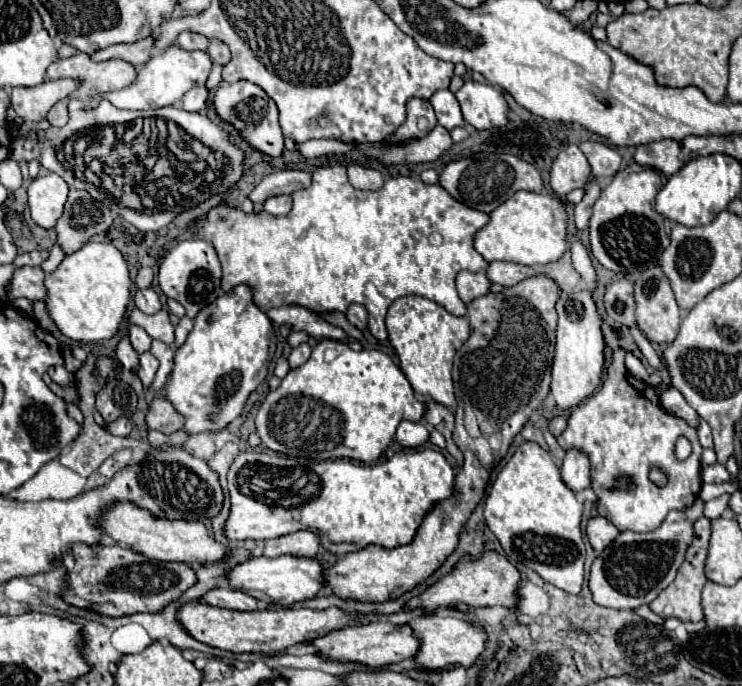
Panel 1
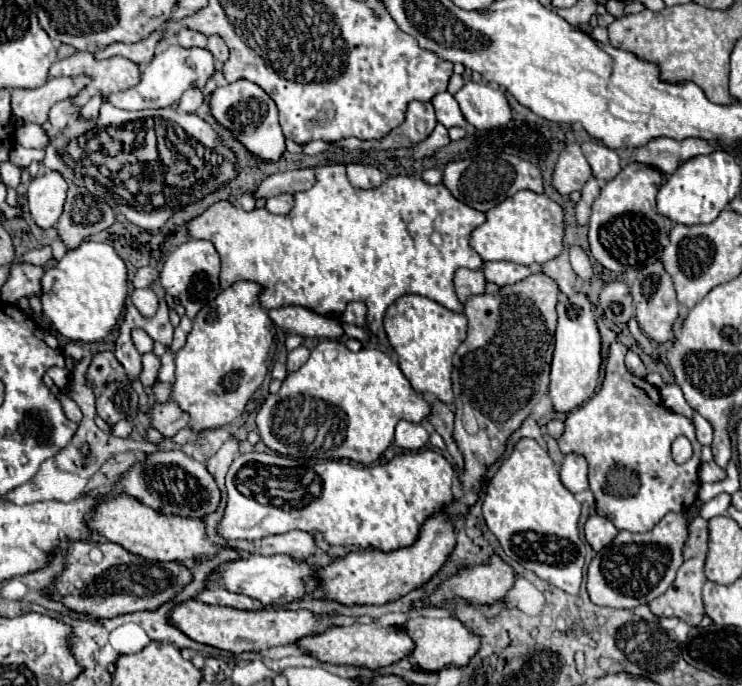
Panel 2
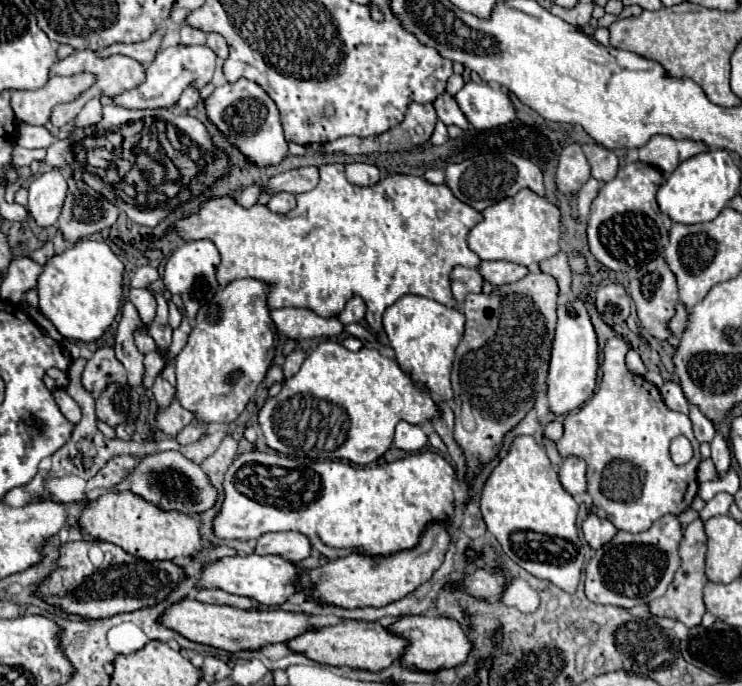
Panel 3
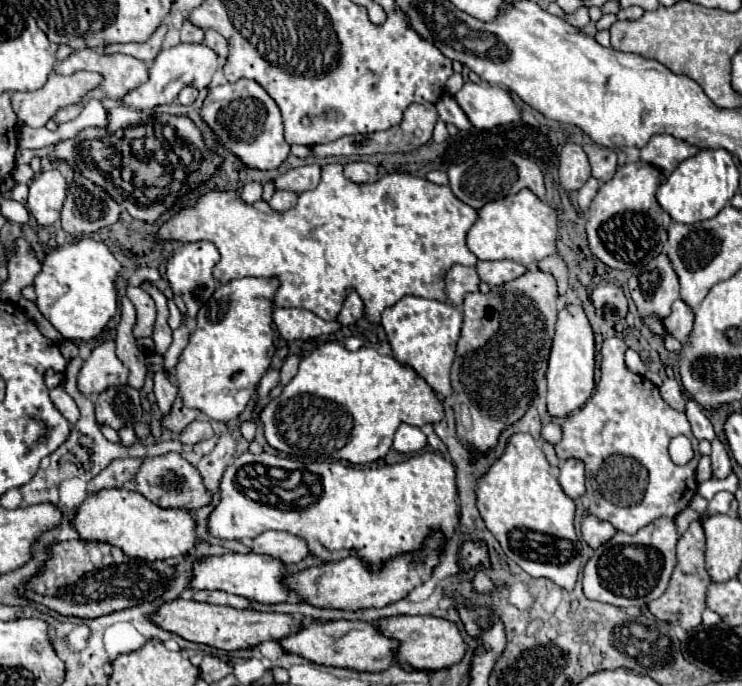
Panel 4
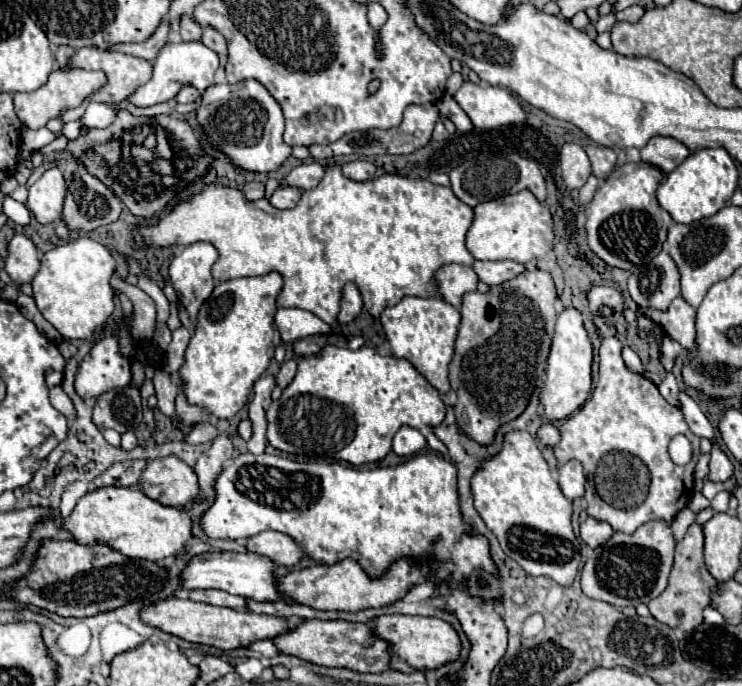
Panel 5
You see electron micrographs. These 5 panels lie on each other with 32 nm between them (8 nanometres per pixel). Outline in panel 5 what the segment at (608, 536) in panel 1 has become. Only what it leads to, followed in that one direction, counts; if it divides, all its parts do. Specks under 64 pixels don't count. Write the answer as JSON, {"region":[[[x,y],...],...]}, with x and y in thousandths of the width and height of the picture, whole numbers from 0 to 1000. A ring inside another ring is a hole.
{"region":[[[790,755],[790,758],[782,764],[782,784],[784,784],[795,799],[806,799],[806,796],[814,793],[825,778],[827,778],[827,773],[825,773],[817,761],[809,761],[809,758],[801,758],[801,755]]]}

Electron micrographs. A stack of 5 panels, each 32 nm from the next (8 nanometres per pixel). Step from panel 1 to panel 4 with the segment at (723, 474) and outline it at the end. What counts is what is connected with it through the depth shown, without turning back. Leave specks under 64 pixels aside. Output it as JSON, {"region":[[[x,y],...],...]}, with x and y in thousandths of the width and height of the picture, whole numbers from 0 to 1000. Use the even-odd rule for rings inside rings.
{"region":[[[946,665],[943,673],[941,673],[941,682],[938,682],[938,700],[941,703],[949,703],[954,700],[960,691],[960,682],[957,682],[957,665]]]}

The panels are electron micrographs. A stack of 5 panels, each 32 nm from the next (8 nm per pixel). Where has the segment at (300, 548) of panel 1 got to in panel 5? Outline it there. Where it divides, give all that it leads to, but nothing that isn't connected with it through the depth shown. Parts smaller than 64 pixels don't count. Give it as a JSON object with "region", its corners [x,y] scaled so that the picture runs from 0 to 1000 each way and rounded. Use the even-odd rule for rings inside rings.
{"region":[[[358,773],[334,784],[332,802],[361,810],[372,825],[385,825],[385,828],[399,825],[410,810],[410,805],[399,796],[399,790],[391,781],[369,773]]]}

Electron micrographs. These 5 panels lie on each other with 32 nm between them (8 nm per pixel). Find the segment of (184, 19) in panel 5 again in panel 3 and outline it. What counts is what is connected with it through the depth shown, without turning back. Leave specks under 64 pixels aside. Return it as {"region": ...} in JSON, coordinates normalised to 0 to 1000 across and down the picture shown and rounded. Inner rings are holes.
{"region":[[[253,35],[243,41],[243,64],[256,67],[256,64],[275,64],[275,61],[278,61],[278,50],[270,47],[267,41],[259,41]]]}

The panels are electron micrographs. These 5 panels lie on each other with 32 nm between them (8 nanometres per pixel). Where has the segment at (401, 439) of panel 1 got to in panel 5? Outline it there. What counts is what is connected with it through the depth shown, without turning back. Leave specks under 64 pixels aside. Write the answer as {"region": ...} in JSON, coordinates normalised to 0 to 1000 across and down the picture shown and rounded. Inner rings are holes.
{"region":[[[542,621],[531,636],[531,653],[528,659],[534,665],[558,665],[574,650],[574,638],[553,621]]]}

